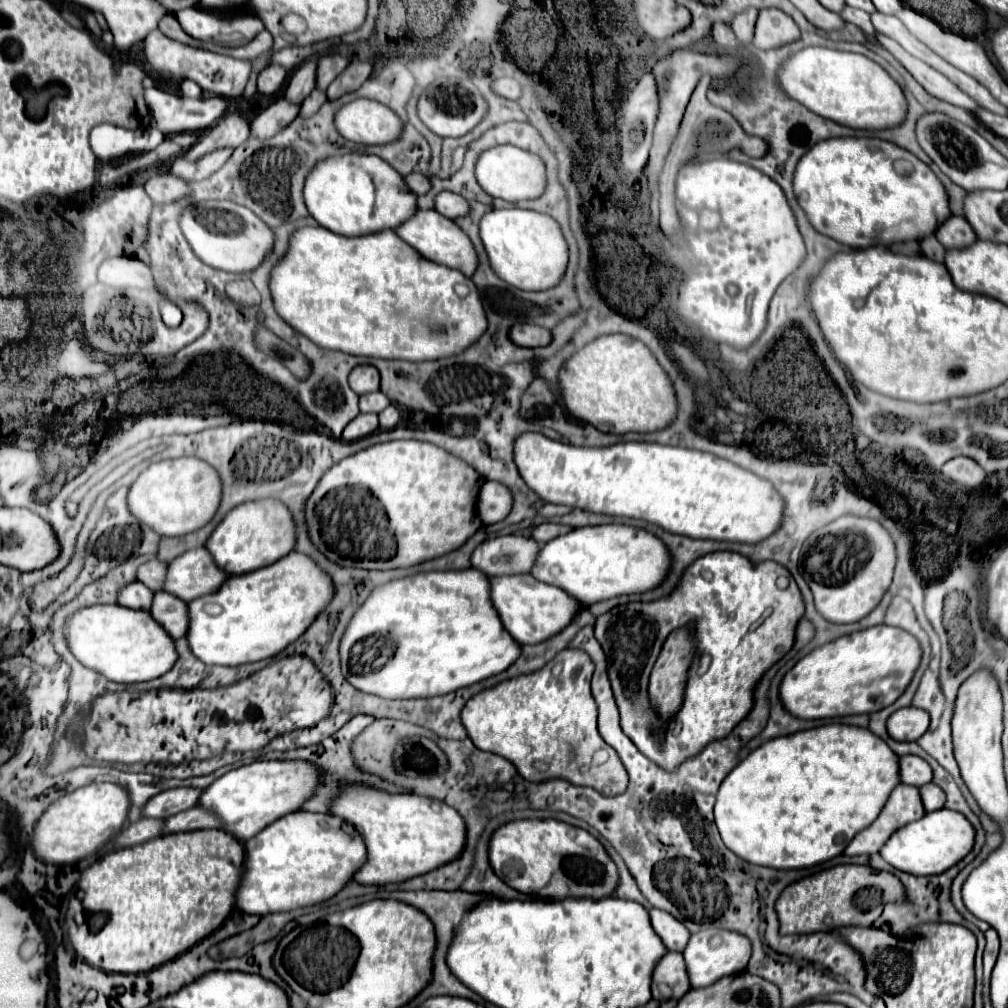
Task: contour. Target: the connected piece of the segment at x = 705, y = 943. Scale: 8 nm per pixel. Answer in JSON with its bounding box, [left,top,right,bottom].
[682,928,752,988]

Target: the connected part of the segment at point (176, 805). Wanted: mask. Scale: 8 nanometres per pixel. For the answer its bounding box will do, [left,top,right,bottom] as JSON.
[142,788,200,818]

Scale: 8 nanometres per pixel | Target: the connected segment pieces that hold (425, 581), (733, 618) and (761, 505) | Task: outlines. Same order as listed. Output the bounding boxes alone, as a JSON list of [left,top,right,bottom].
[[340,568,520,700],[594,552,804,770],[514,432,784,544]]

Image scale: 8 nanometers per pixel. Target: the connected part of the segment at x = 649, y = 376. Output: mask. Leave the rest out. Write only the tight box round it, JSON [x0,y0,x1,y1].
[560,334,676,434]

